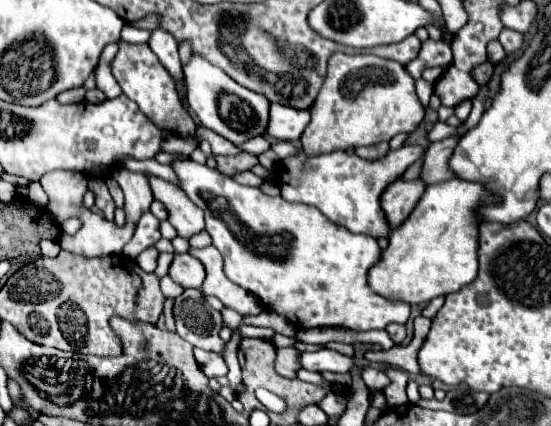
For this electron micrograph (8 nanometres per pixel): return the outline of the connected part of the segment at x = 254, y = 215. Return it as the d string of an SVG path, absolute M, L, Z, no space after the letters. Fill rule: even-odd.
M176 159L170 163L174 169L180 187L186 191L186 195L204 211L206 229L212 237L212 245L222 253L224 257L224 273L230 281L238 283L252 295L256 295L262 305L270 311L276 311L278 315L286 317L290 323L294 323L298 329L308 327L346 327L352 331L370 331L370 329L384 329L390 323L406 323L410 313L406 303L392 303L388 299L382 299L376 295L368 283L366 273L368 269L380 259L380 247L374 237L364 233L352 233L346 231L346 227L338 223L330 223L316 207L306 207L304 203L290 203L286 199L280 199L280 195L272 197L262 193L258 187L240 185L234 179L218 173L216 169L210 169L208 165L196 163L192 159ZM218 197L224 197L228 203L228 211L238 219L238 223L246 229L232 229L222 217L220 211L214 209L214 201Z

